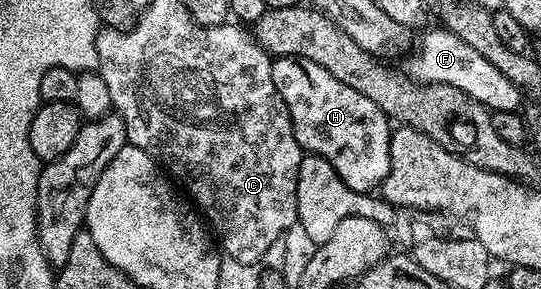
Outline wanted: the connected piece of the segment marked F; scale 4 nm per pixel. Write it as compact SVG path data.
M436 28L425 33L417 48L417 54L411 57L405 67L408 75L416 83L447 84L469 94L475 101L481 102L490 111L514 112L520 109L523 93L502 74L493 62L488 62L473 46L468 46L451 31Z

